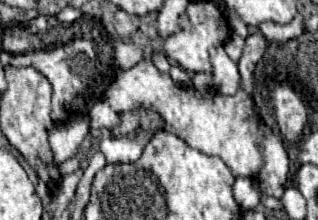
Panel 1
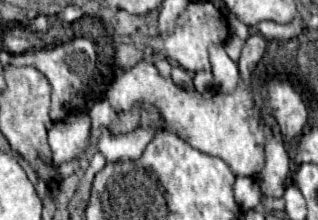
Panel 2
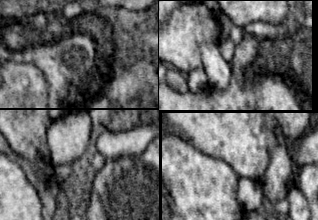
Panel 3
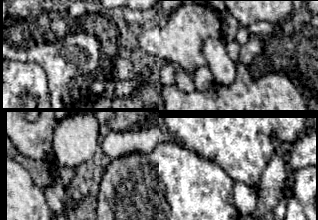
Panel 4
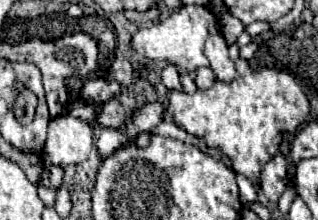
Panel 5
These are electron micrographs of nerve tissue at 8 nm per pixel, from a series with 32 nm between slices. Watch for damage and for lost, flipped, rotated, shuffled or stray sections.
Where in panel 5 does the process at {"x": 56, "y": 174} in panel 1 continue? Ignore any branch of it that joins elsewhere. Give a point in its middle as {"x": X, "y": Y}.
{"x": 10, "y": 78}

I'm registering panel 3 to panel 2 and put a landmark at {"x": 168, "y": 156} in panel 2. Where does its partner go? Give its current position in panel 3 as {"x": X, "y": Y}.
{"x": 170, "y": 158}

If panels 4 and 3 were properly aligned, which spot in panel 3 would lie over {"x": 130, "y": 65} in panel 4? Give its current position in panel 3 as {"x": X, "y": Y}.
{"x": 127, "y": 64}

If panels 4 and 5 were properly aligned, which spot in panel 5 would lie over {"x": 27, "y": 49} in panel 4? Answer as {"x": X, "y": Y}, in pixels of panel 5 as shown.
{"x": 25, "y": 51}

